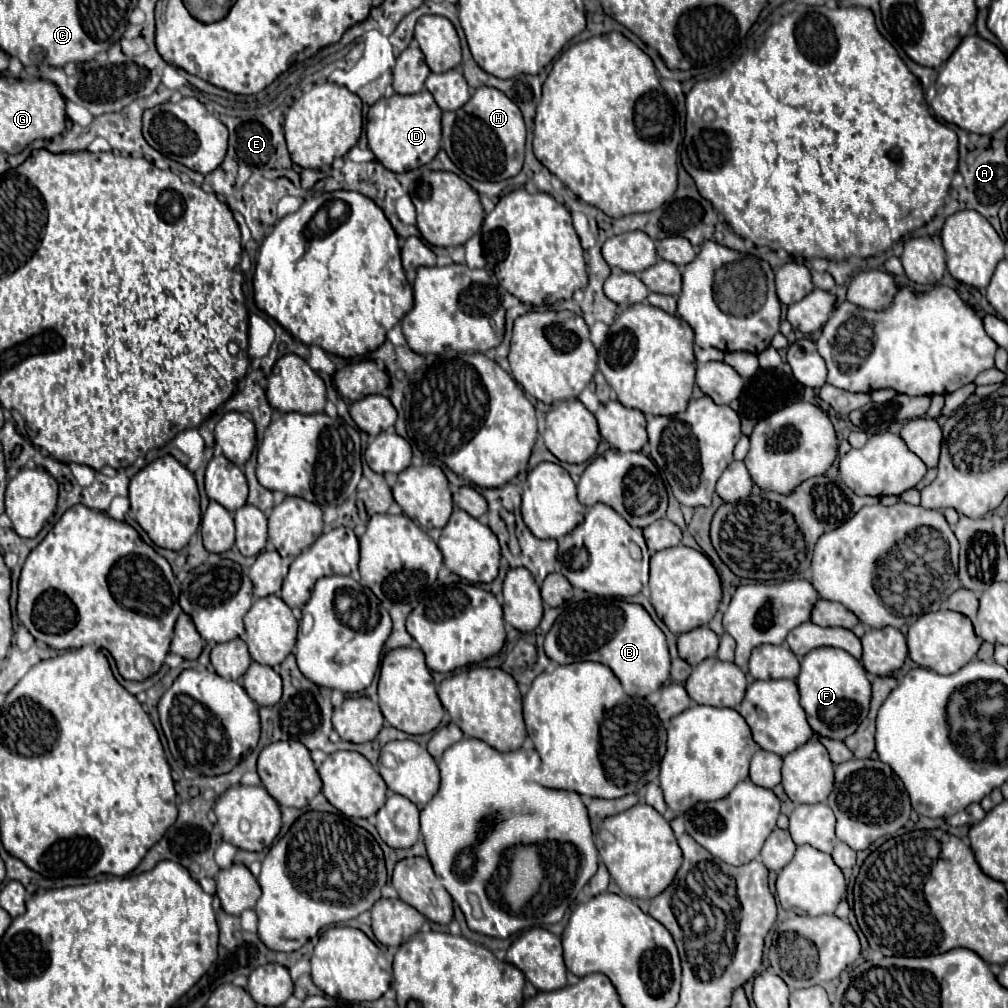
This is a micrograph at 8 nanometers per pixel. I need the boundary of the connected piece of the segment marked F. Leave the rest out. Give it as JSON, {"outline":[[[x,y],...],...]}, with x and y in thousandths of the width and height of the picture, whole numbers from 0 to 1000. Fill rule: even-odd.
{"outline":[[[810,643],[794,657],[792,671],[794,699],[802,710],[802,718],[815,732],[839,734],[849,726],[863,704],[863,677],[857,661],[835,643]]]}

